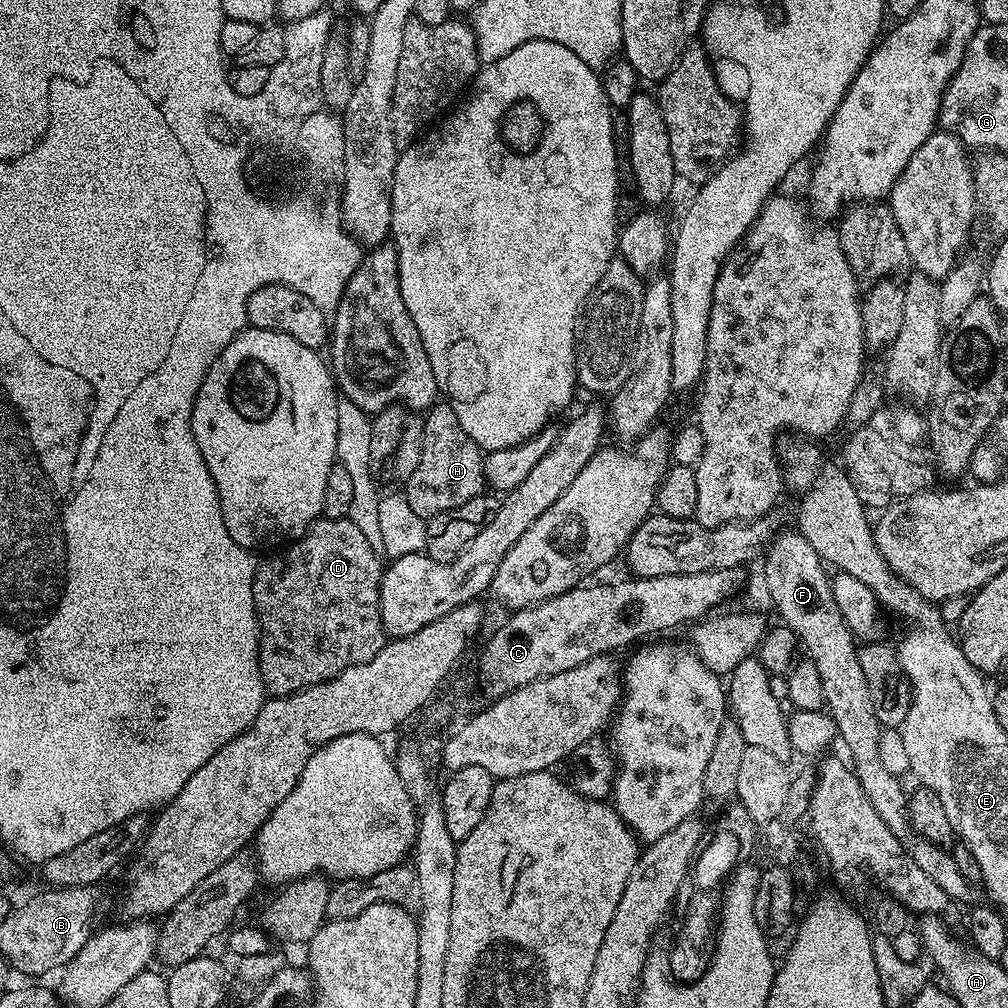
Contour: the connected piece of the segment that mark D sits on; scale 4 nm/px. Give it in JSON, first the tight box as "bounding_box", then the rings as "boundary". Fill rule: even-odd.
{"bounding_box":[252,518,386,698],"boundary":[[[321,518],[308,527],[308,533],[300,537],[299,540],[289,543],[284,550],[284,557],[272,556],[269,560],[261,559],[259,561],[252,587],[256,620],[260,624],[260,673],[265,693],[272,698],[302,692],[305,688],[334,679],[338,674],[342,674],[342,670],[346,670],[350,666],[368,664],[370,658],[374,658],[374,654],[378,654],[378,650],[382,650],[386,643],[386,633],[382,626],[382,614],[380,613],[380,579],[384,576],[385,565],[380,564],[381,553],[376,552],[370,546],[370,542],[366,542],[363,527],[357,521],[347,518],[342,520]]]}

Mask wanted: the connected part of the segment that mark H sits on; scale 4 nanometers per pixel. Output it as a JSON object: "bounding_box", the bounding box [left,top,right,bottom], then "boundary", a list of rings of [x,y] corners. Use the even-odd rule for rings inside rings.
{"bounding_box":[402,402,485,518],"boundary":[[[437,402],[423,413],[424,441],[422,442],[422,462],[418,462],[418,470],[410,474],[410,478],[403,485],[402,493],[409,500],[409,507],[414,514],[423,518],[431,518],[442,514],[446,510],[454,510],[454,506],[462,506],[462,502],[470,502],[470,498],[481,495],[485,491],[484,482],[484,452],[462,430],[462,422],[458,422],[458,414],[454,414],[451,404]]]}

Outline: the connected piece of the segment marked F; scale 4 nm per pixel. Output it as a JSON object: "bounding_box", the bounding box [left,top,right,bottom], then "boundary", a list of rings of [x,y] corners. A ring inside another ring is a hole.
{"bounding_box":[762,530,985,906],"boundary":[[[799,530],[783,532],[773,539],[762,557],[764,584],[768,587],[768,596],[772,599],[777,614],[784,619],[783,627],[788,627],[800,639],[801,646],[808,651],[805,652],[807,659],[818,666],[826,711],[837,724],[842,742],[844,740],[849,754],[852,755],[851,767],[862,790],[866,790],[866,798],[870,798],[870,806],[874,806],[874,810],[878,810],[878,818],[882,818],[882,822],[890,826],[890,834],[906,841],[910,858],[914,858],[918,867],[941,890],[946,890],[949,901],[961,900],[967,906],[983,901],[980,899],[985,898],[985,889],[979,883],[967,880],[958,870],[958,865],[947,847],[924,840],[915,834],[910,835],[906,811],[909,793],[906,788],[904,792],[900,785],[903,784],[901,777],[890,774],[890,770],[882,766],[882,758],[878,758],[878,738],[882,725],[874,714],[874,702],[870,702],[870,685],[866,683],[866,677],[862,675],[862,665],[858,663],[858,641],[850,626],[846,626],[846,618],[842,618],[838,604],[834,602],[829,569]]]}

